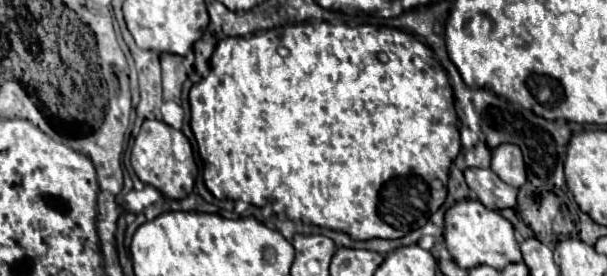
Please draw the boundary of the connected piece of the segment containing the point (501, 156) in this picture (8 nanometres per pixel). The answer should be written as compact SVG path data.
M500 145L492 151L492 167L490 167L504 183L512 187L522 187L526 183L526 167L522 159L522 151L514 145Z

